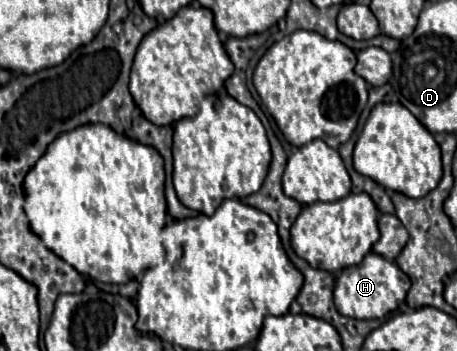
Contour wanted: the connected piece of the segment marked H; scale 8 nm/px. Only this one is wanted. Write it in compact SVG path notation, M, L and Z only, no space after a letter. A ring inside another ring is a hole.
M369 252L361 260L361 264L355 264L341 272L341 276L337 278L337 284L335 284L333 298L335 298L337 310L343 316L357 318L357 320L375 320L375 318L383 318L389 312L397 310L397 306L405 300L409 286L411 286L409 278L401 272L401 268L395 262L383 258L375 252Z

